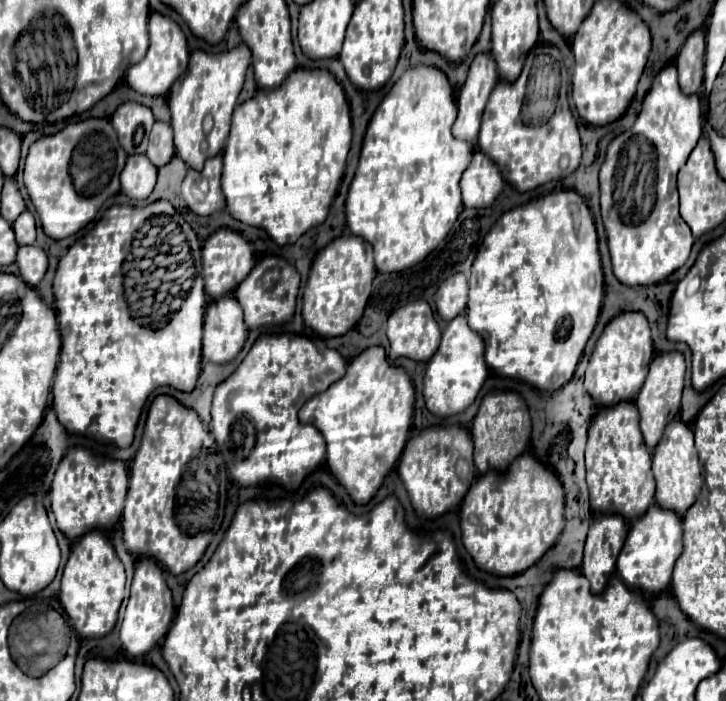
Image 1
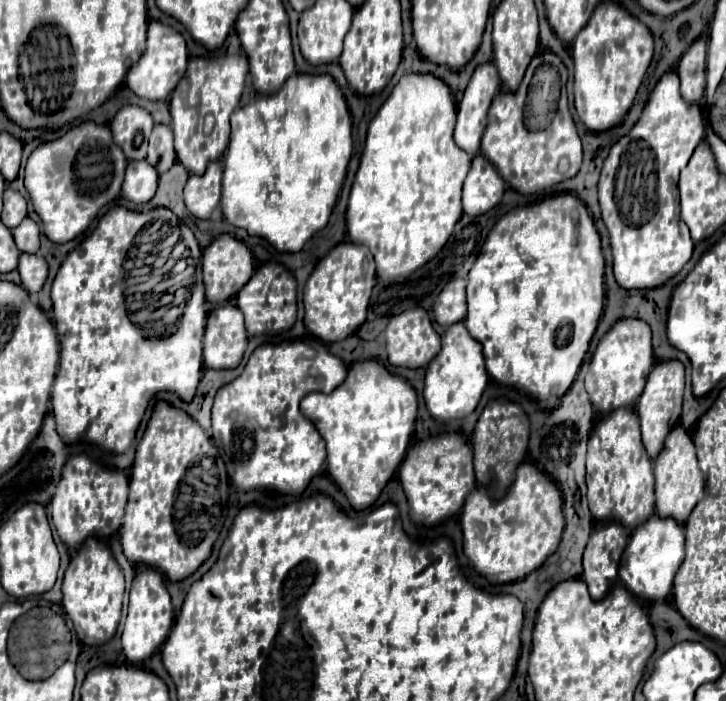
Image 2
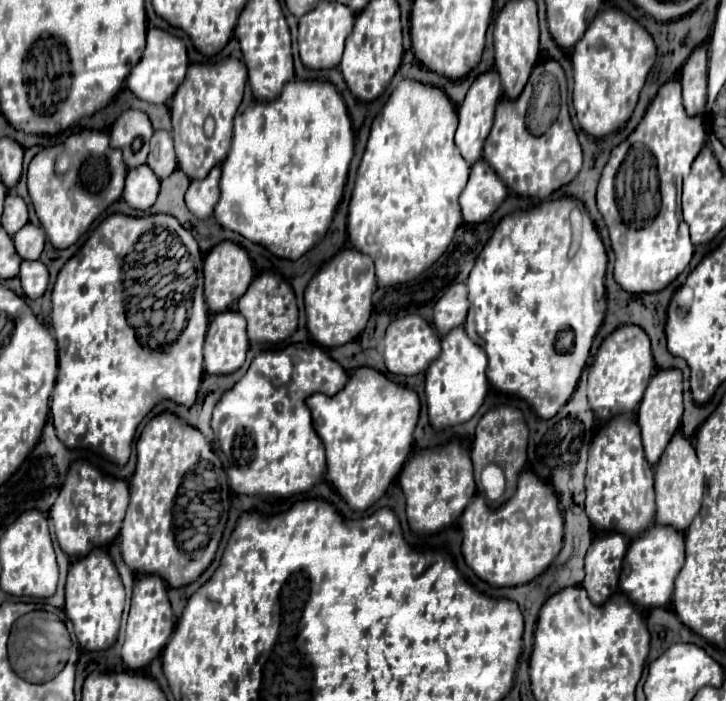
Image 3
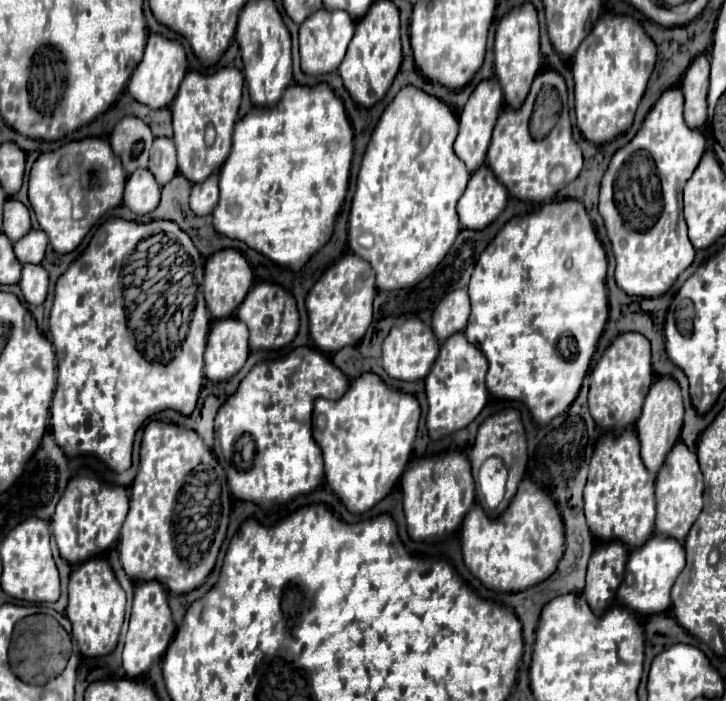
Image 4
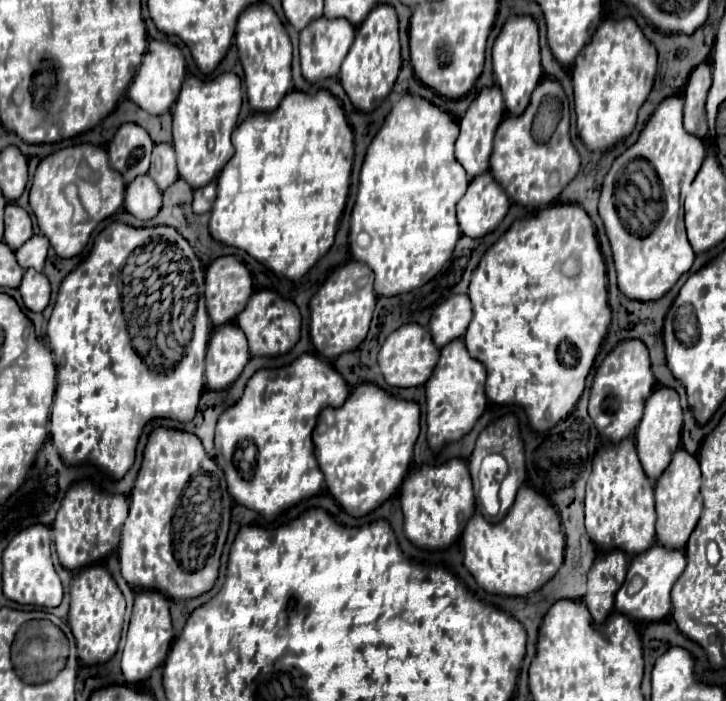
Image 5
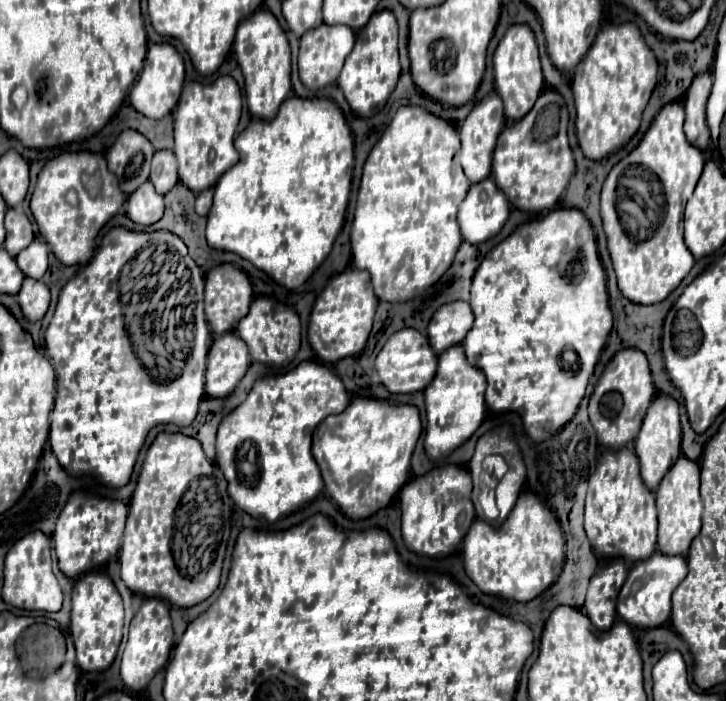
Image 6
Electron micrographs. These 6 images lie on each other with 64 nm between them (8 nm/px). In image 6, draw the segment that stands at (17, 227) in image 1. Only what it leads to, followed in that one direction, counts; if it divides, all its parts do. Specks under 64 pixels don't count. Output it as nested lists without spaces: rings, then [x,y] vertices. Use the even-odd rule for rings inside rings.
[[[34,238],[24,252],[16,256],[20,270],[30,278],[42,278],[48,268],[48,244],[44,240]]]

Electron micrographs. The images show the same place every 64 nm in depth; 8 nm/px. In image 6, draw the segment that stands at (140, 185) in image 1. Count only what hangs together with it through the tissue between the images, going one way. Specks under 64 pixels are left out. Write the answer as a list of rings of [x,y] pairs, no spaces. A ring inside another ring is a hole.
[[[146,180],[132,196],[126,200],[126,214],[138,224],[154,224],[164,214],[164,198],[152,188],[152,182]]]

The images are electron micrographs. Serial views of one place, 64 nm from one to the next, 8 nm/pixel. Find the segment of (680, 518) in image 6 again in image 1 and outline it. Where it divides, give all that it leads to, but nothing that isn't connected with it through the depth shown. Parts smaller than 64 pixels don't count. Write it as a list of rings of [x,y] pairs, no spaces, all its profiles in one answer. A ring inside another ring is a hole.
[[[676,416],[662,434],[662,440],[654,448],[654,458],[652,458],[652,472],[656,478],[656,504],[662,508],[670,508],[678,514],[684,514],[696,500],[702,488],[702,468],[700,460],[696,456],[696,446],[694,446],[694,436],[692,430],[686,422]]]

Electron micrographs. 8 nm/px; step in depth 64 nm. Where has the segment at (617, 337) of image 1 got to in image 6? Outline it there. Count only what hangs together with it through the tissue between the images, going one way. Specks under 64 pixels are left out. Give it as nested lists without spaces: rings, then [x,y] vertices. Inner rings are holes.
[[[622,348],[612,356],[612,360],[606,364],[602,376],[598,378],[594,392],[590,396],[588,412],[590,422],[598,434],[598,440],[604,446],[610,446],[614,450],[626,446],[632,442],[640,430],[642,418],[656,394],[648,358],[638,348]]]

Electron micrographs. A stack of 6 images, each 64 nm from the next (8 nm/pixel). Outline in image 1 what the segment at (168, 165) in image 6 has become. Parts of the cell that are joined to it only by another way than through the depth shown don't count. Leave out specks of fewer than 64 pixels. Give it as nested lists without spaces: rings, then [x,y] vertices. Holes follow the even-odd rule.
[[[154,122],[154,128],[150,132],[150,142],[146,156],[154,166],[164,166],[174,156],[174,144],[172,144],[172,126],[166,122]]]

